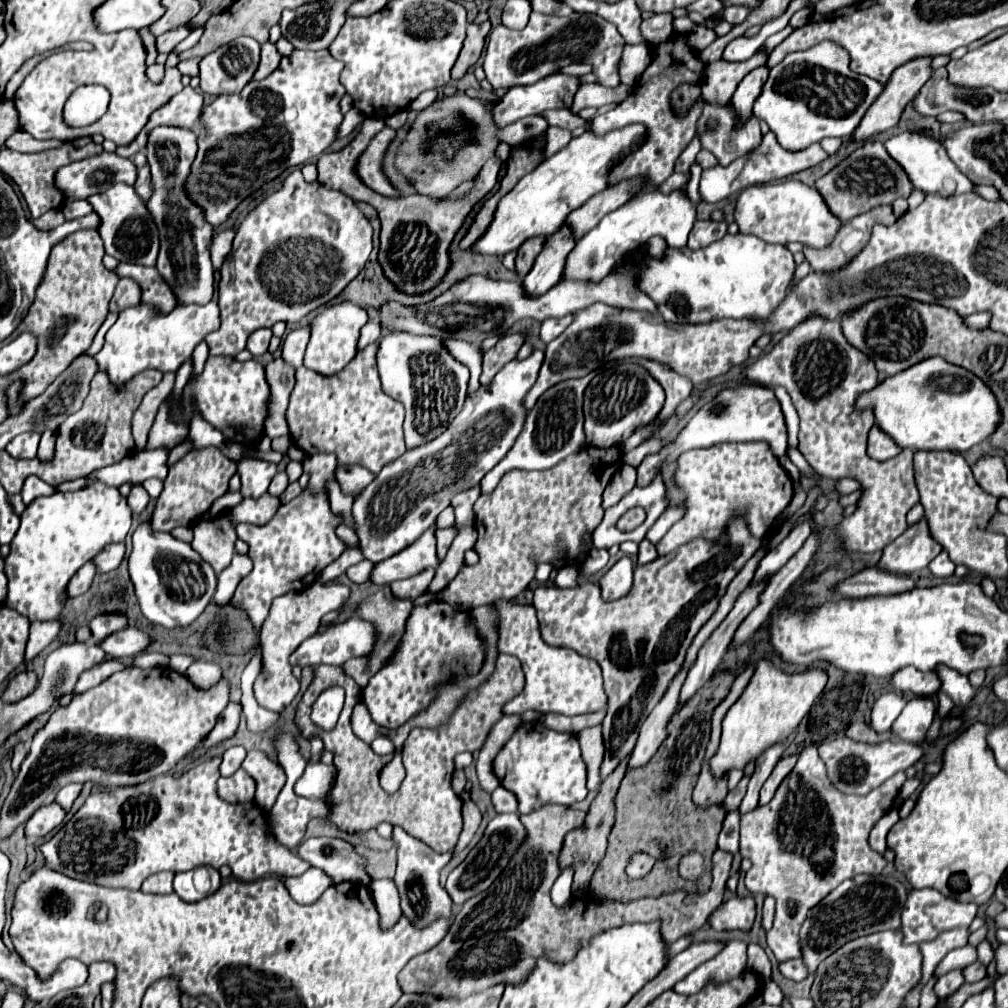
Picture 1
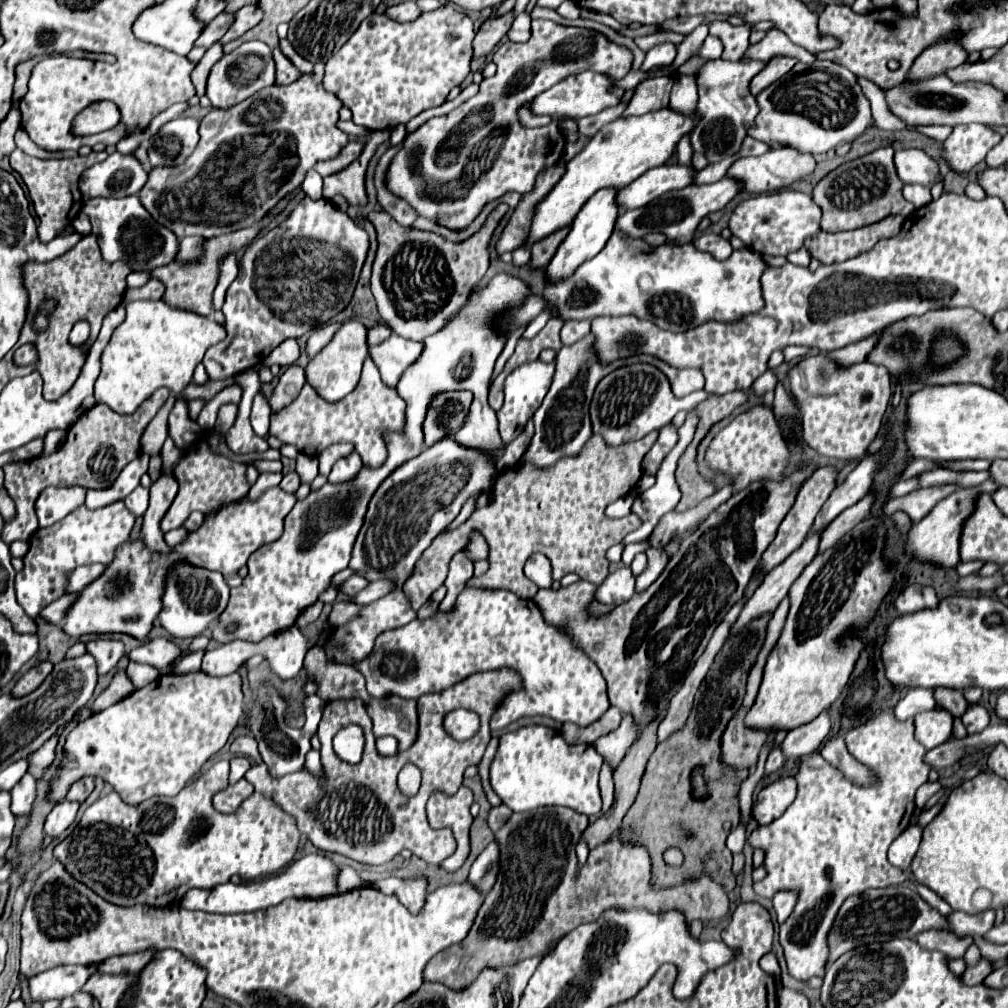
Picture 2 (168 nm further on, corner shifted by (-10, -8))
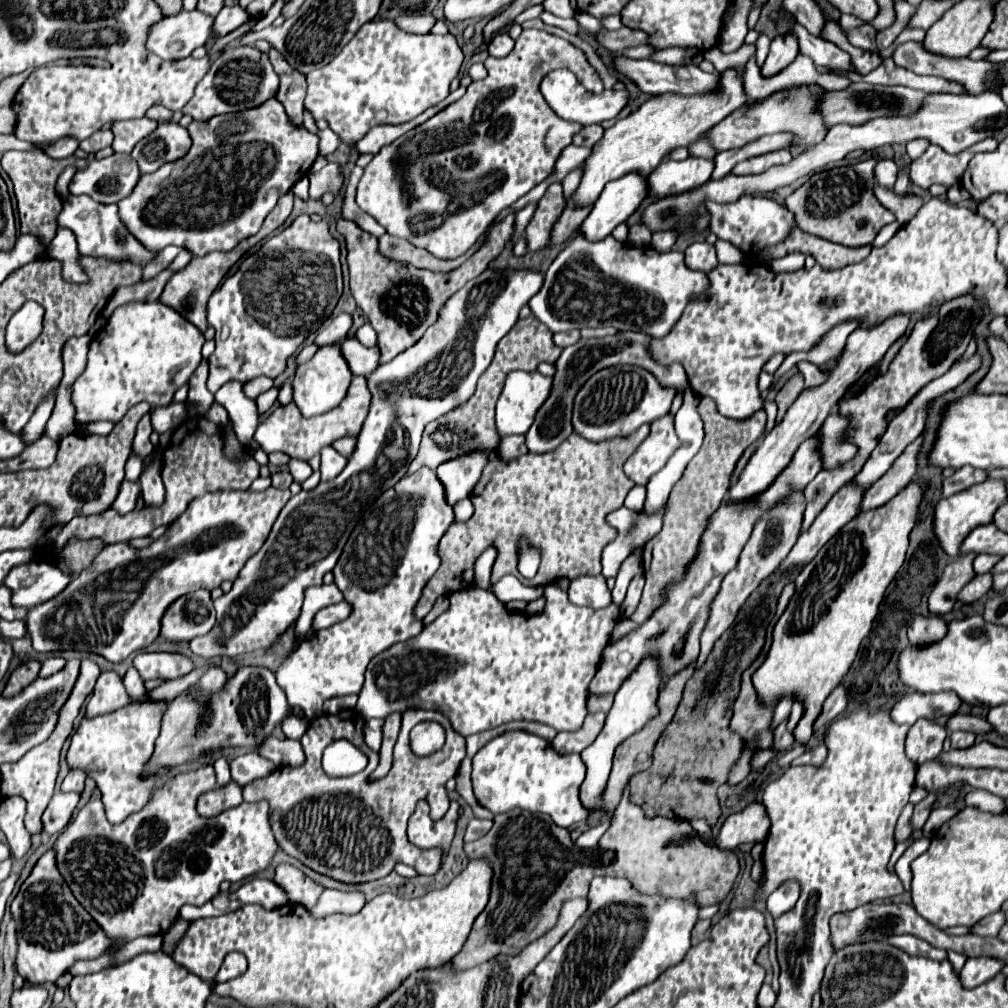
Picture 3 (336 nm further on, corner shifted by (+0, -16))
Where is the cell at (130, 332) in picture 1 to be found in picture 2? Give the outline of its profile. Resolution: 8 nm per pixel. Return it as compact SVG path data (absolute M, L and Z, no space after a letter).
M134 300L126 304L126 320L114 330L108 346L100 356L100 376L94 384L94 398L98 404L110 406L118 414L132 414L154 390L168 388L172 394L180 394L192 380L194 368L202 362L204 352L226 338L226 330L212 318L192 314L188 310L172 308L162 300Z

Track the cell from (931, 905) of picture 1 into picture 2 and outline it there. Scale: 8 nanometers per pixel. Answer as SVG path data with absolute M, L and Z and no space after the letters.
M984 910L980 914L966 914L966 912L954 912L948 922L952 926L952 932L958 936L984 936L994 926L994 910Z

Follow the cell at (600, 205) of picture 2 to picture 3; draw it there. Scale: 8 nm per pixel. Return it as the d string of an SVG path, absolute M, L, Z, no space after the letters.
M624 176L622 180L606 184L600 198L594 202L592 212L582 222L580 234L590 242L604 240L620 222L628 220L644 198L646 178L642 176Z

